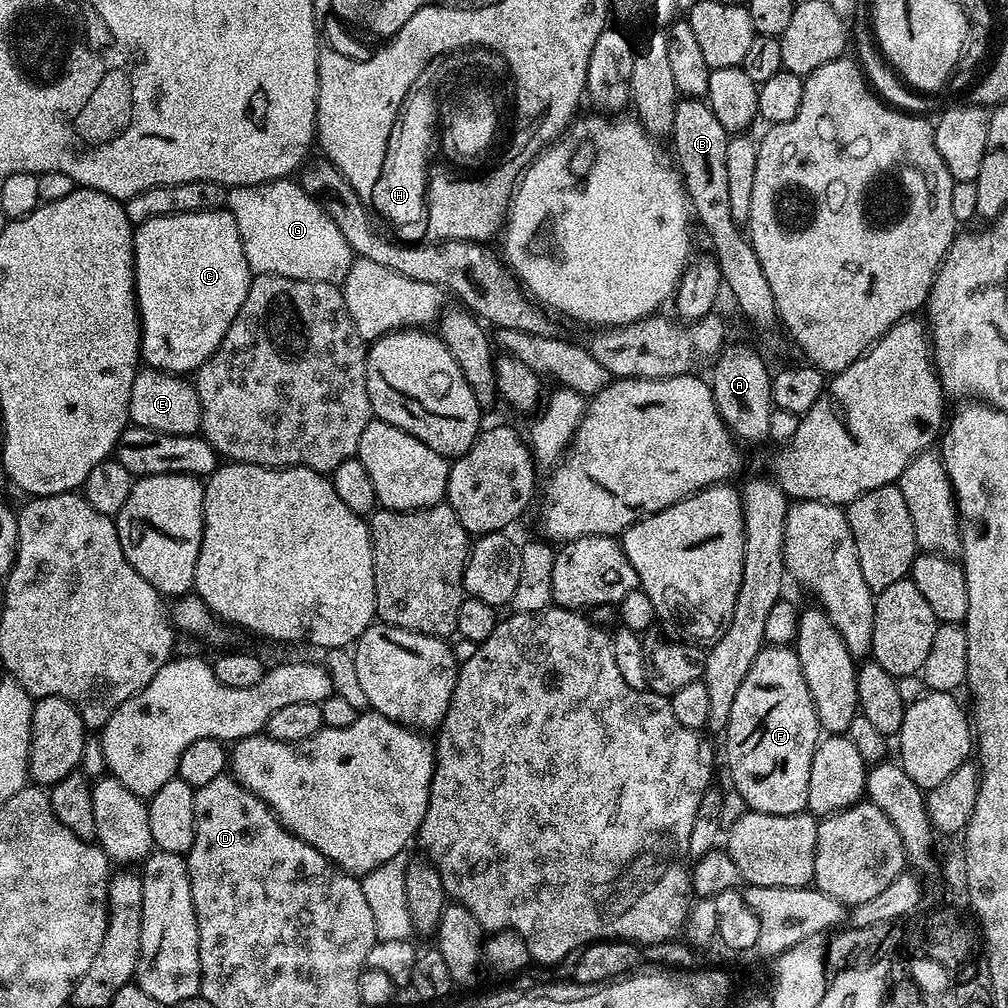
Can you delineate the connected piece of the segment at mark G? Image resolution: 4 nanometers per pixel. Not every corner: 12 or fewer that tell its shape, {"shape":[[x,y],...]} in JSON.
{"shape":[[292,178],[227,189],[248,269],[339,285],[354,255]]}

